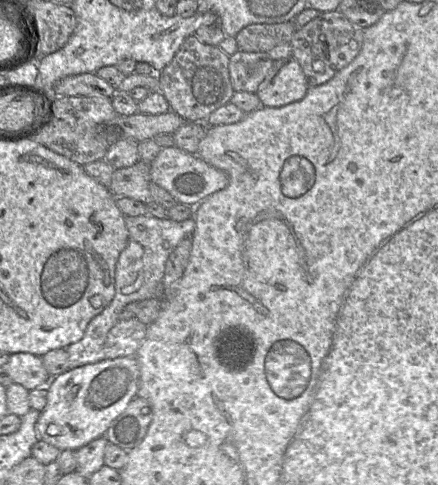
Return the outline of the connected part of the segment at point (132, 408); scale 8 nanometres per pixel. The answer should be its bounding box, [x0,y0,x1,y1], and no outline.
[104,398,153,451]

